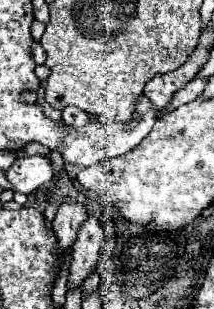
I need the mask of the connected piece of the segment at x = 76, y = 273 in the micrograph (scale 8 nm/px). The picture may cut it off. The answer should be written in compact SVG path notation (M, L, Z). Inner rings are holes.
M97 214L89 216L87 222L79 230L77 242L73 244L73 254L71 254L71 264L69 264L69 280L67 280L69 290L81 288L85 278L95 272L103 238L105 238L105 232L101 228Z

